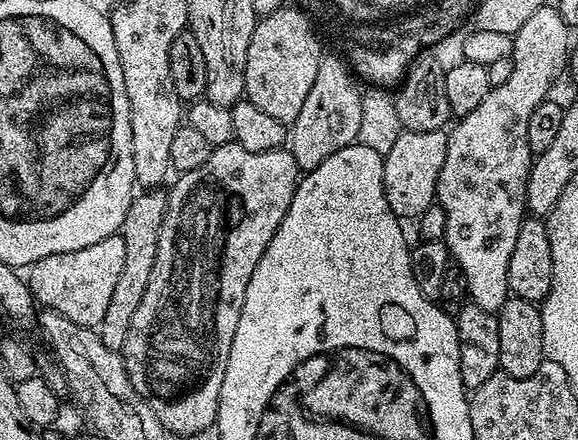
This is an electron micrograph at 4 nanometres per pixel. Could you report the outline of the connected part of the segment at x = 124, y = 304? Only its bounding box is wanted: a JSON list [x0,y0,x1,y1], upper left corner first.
[97,187,167,351]

